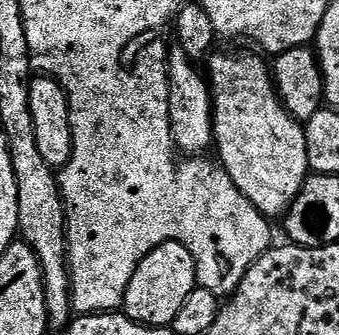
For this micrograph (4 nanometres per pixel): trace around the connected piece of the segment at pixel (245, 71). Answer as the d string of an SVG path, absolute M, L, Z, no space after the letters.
M215 52L209 58L208 80L214 96L214 142L218 149L217 160L236 187L268 219L285 218L290 204L298 198L298 192L311 172L308 163L308 143L303 122L286 110L272 72L271 62L265 56L242 53L233 57L230 53Z

